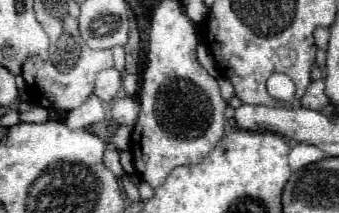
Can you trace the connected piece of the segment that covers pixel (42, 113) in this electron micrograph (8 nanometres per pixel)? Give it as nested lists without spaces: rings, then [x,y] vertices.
[[[34,106],[30,112],[20,112],[22,122],[46,122],[48,120],[48,110],[42,106]]]

